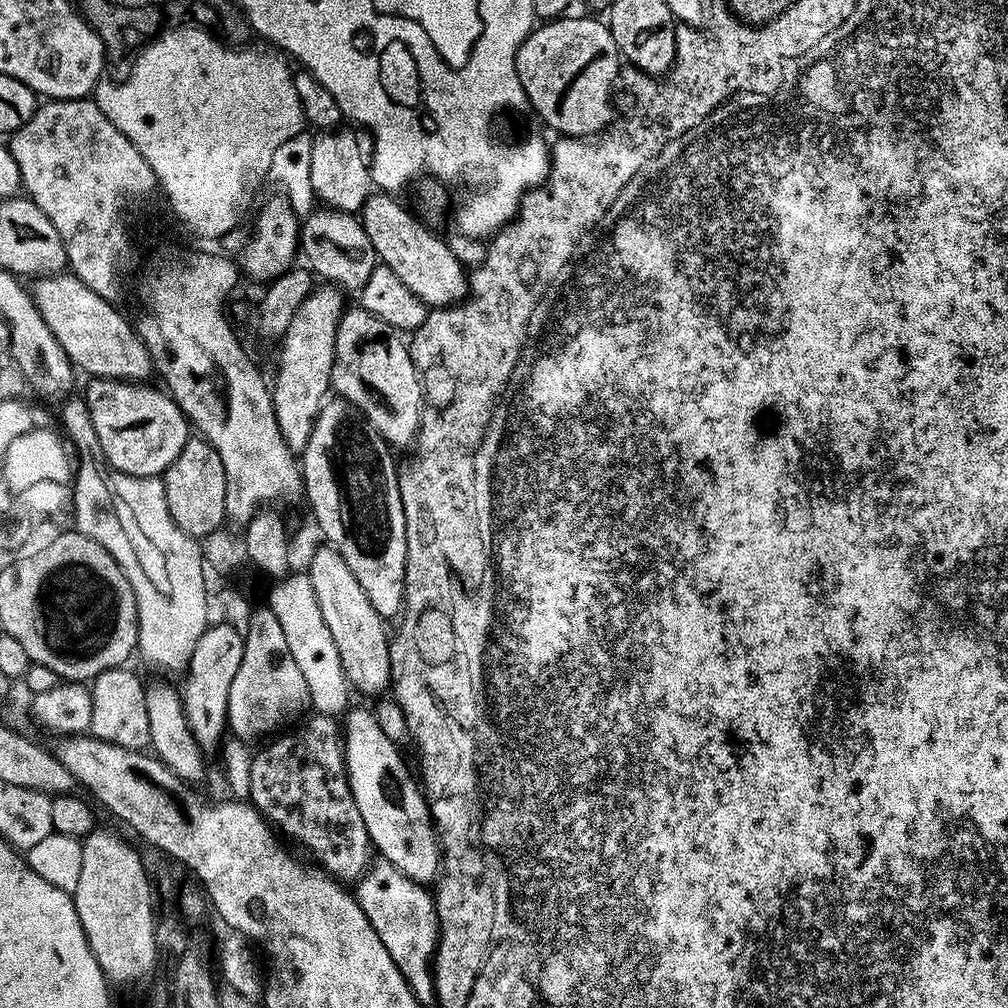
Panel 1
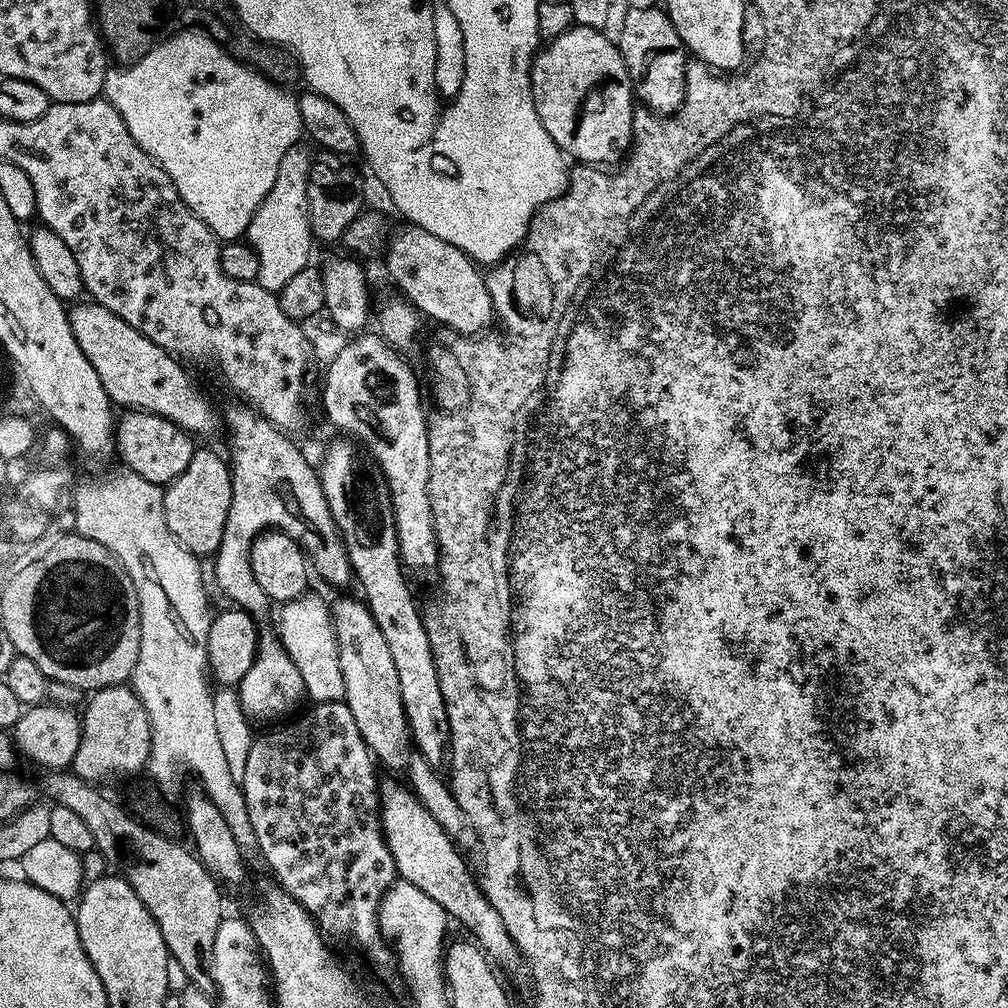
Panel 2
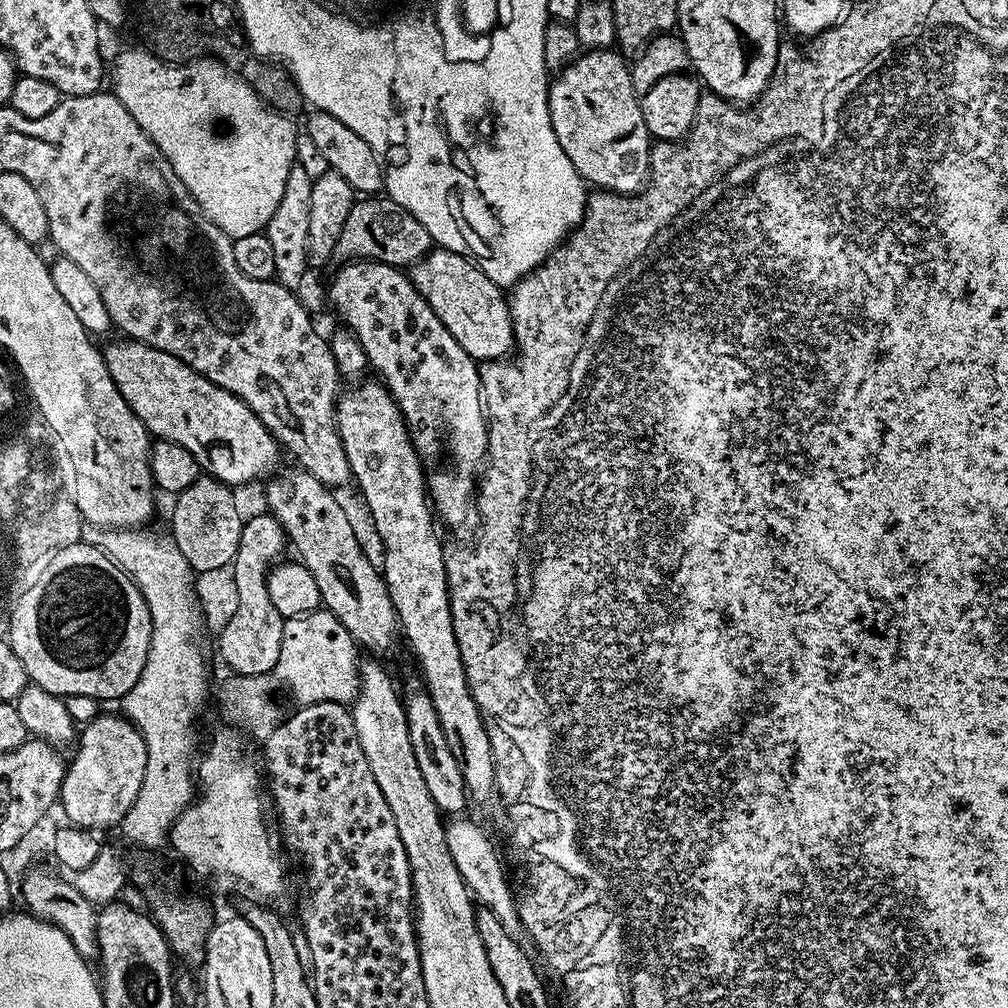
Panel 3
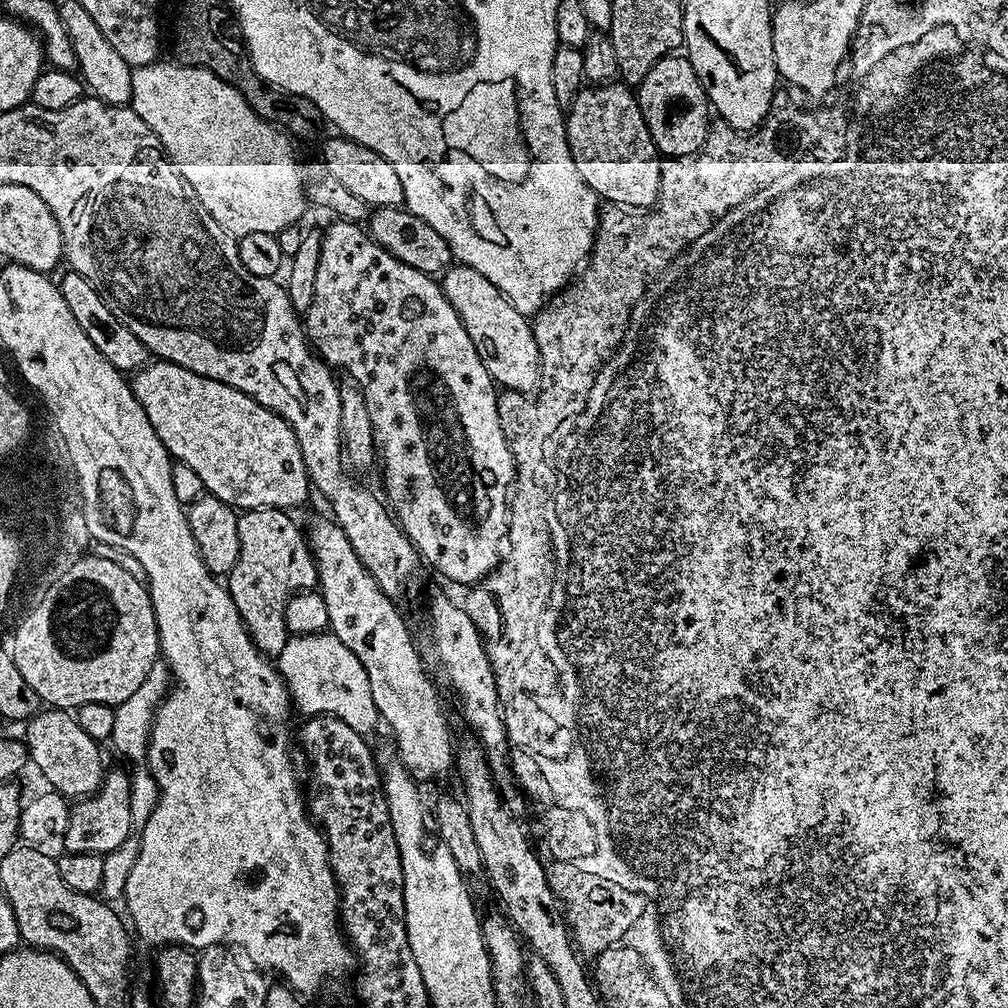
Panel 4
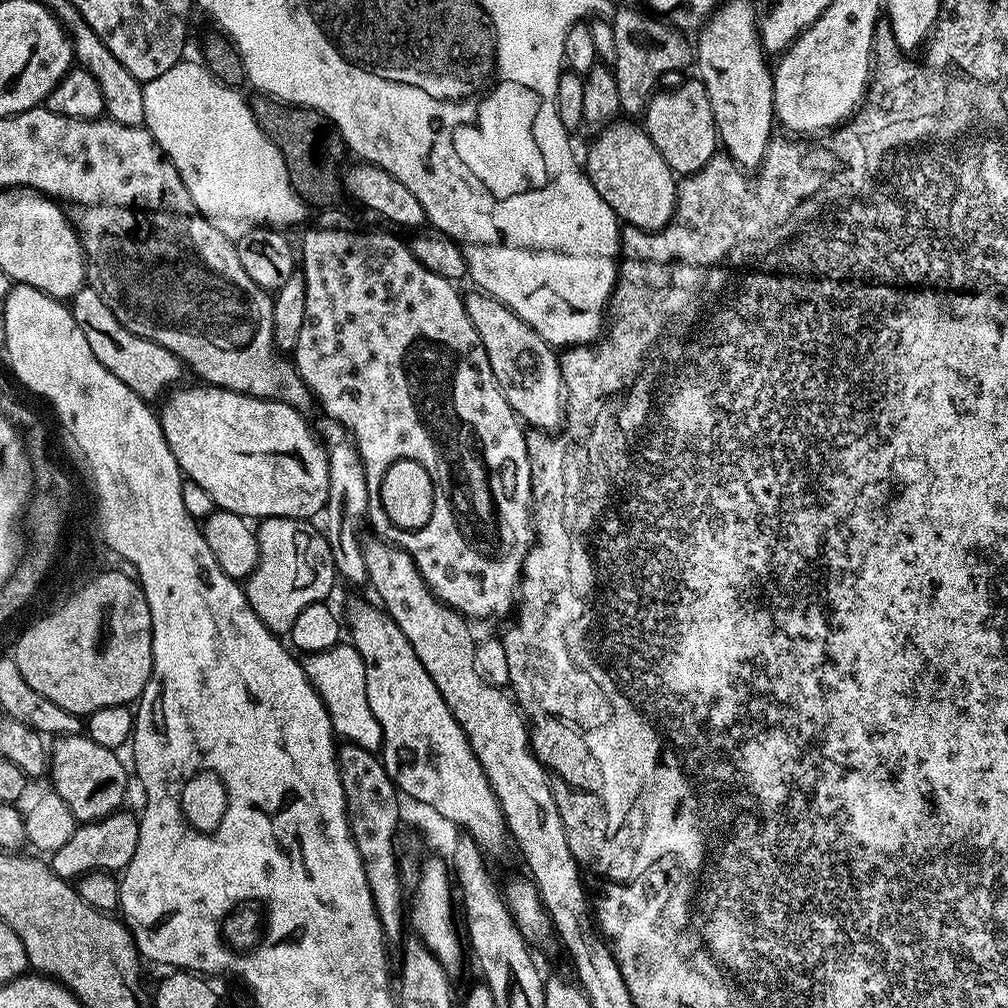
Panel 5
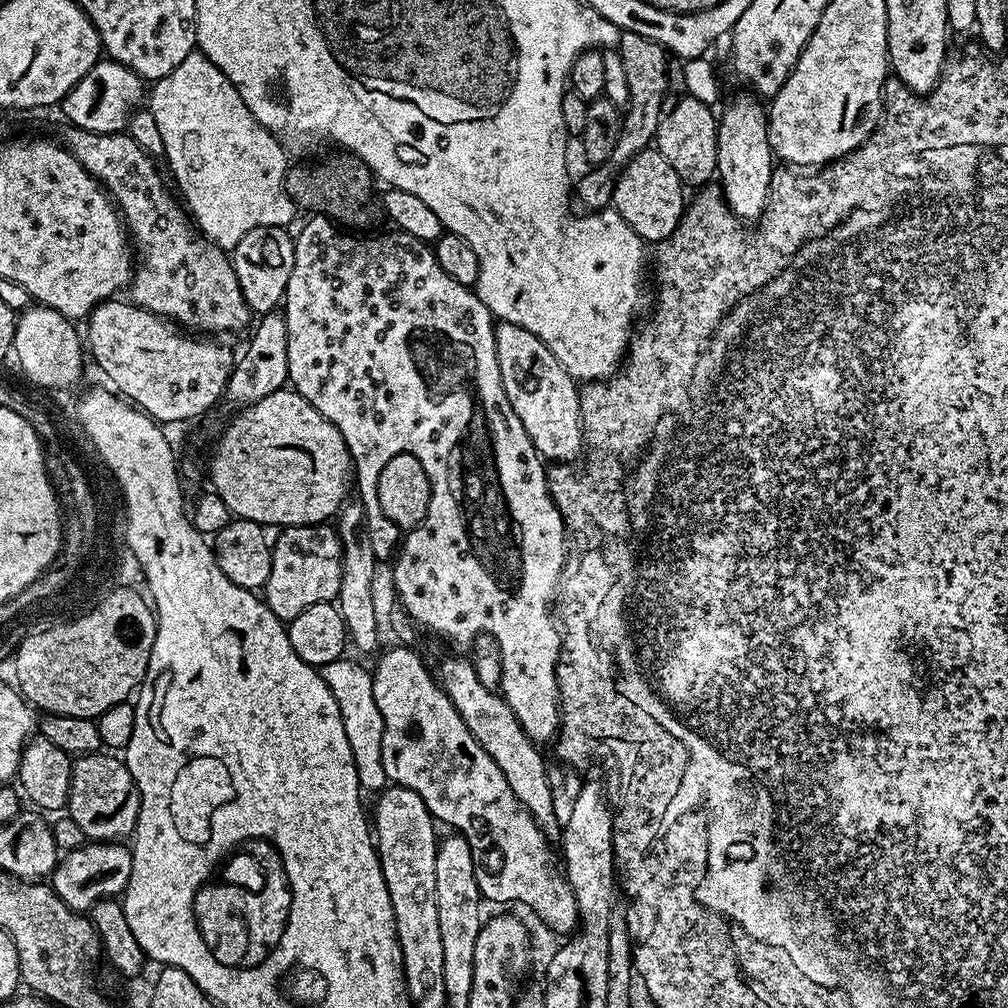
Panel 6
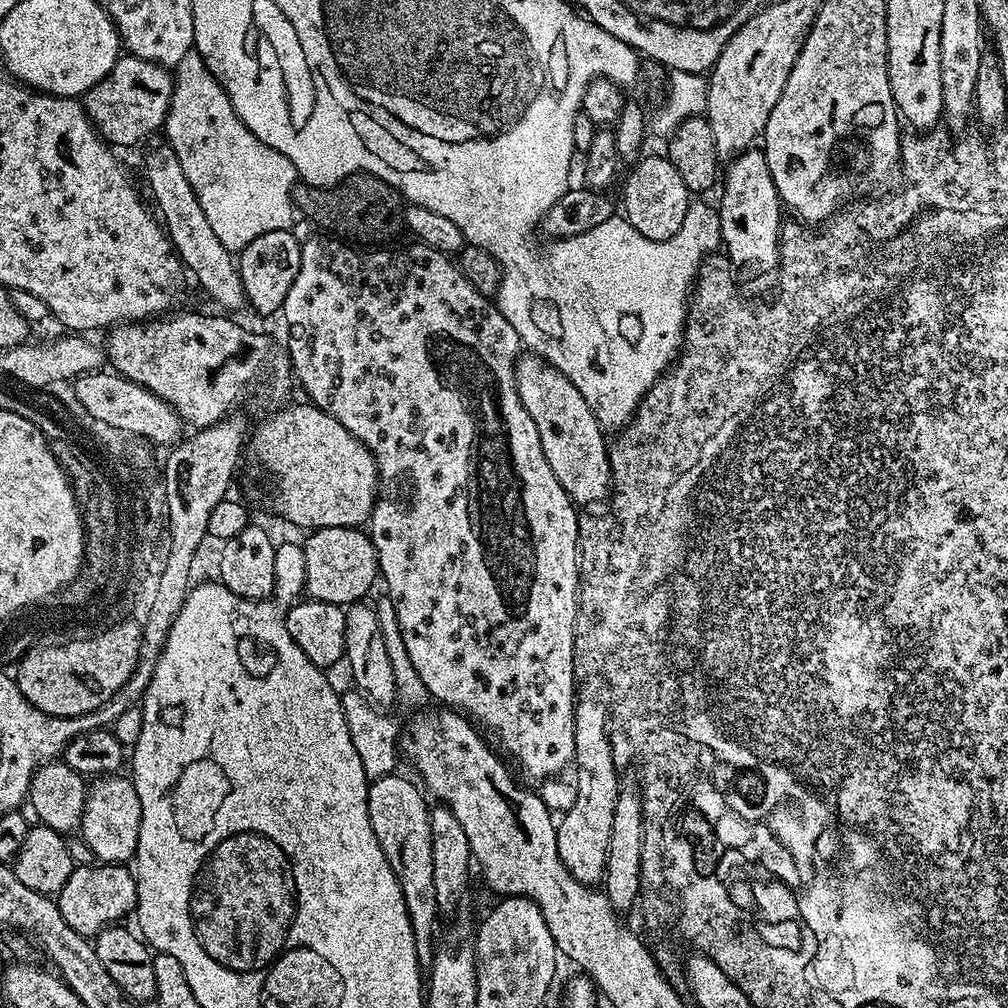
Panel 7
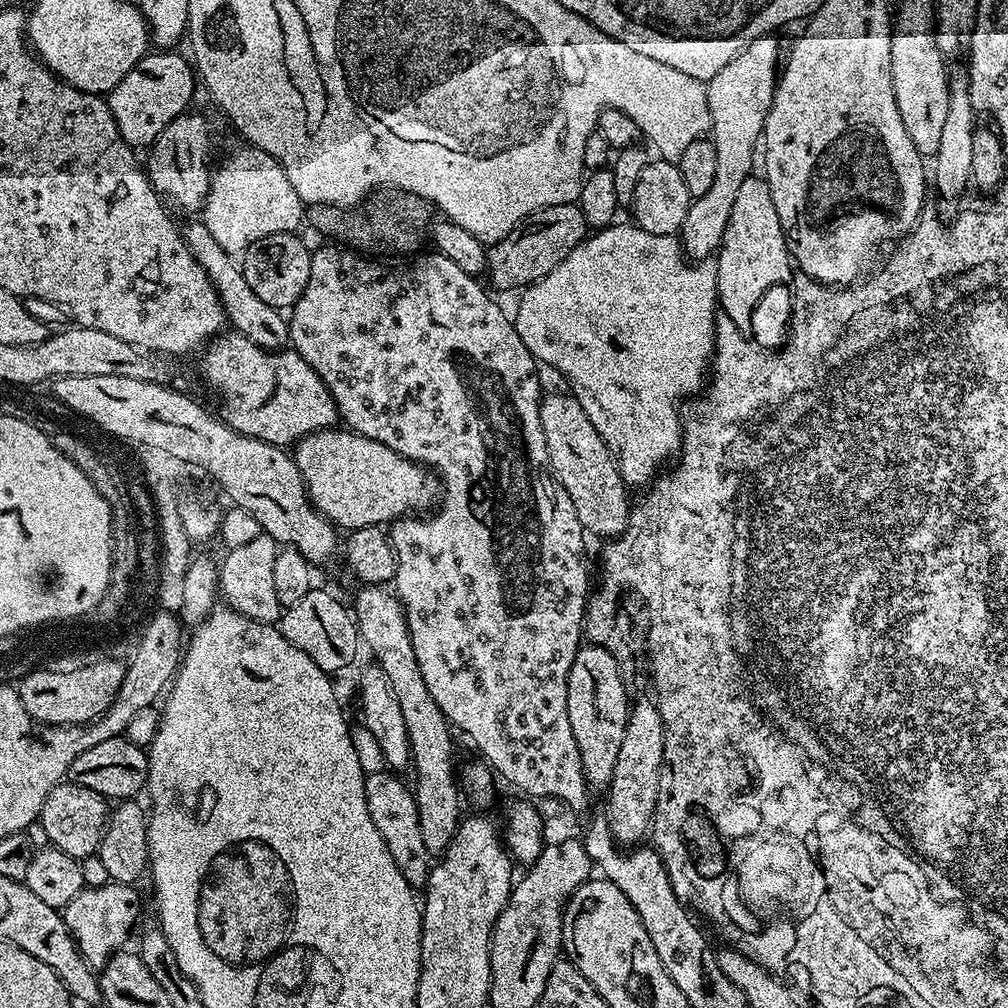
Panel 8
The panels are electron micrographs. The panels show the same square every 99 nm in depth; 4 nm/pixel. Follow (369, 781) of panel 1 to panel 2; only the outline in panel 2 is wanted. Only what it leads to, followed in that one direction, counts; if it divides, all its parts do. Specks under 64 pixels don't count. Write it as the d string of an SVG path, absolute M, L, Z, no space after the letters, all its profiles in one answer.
M388 780L379 785L380 793L380 828L384 832L384 840L388 843L390 854L396 863L399 879L413 883L427 897L432 898L438 906L445 909L447 915L457 920L471 939L482 949L493 965L501 964L504 968L512 968L518 964L516 943L510 938L502 916L494 910L492 903L480 891L479 883L474 882L473 875L464 866L464 860L456 853L451 844L449 833L444 827L420 805L416 793L403 783L395 784Z

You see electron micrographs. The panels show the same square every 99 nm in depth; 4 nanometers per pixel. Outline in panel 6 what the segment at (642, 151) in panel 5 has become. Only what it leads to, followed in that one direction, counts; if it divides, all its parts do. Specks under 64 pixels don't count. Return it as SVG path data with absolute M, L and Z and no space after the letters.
M649 150L638 154L620 170L616 179L611 207L645 242L668 240L680 224L686 207L685 185L681 184L674 166L662 154Z

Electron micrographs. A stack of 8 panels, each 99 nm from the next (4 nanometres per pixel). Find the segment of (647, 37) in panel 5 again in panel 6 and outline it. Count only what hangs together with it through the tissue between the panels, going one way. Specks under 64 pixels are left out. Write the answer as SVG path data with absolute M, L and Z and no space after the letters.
M621 31L620 34L620 42L618 45L618 51L620 53L620 57L622 58L622 67L626 69L626 83L628 85L628 89L630 89L630 98L628 99L628 107L623 109L622 112L622 130L618 134L618 146L614 146L614 154L610 154L610 158L608 159L608 163L606 164L598 164L592 167L589 167L587 170L588 173L585 174L584 177L581 178L580 181L575 181L574 184L574 200L577 205L581 204L583 211L585 213L589 212L599 212L601 210L607 209L612 202L612 195L614 194L614 186L616 185L616 179L620 177L620 170L624 168L631 160L635 158L638 154L642 154L643 152L649 151L653 147L654 141L656 139L656 131L658 130L658 126L660 125L660 117L664 115L666 111L666 103L664 104L664 95L668 92L668 60L670 61L669 53L661 46L658 42L654 42L650 38L646 38L642 34L634 34L633 32L625 32Z

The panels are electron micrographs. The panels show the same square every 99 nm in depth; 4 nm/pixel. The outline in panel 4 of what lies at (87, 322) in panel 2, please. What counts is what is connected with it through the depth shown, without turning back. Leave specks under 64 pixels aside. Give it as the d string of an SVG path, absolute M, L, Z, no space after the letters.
M162 359L145 364L131 377L130 383L132 392L146 410L146 418L150 418L150 426L154 426L154 434L162 438L162 446L166 446L168 455L173 461L190 466L190 470L202 478L202 486L207 495L216 496L237 510L293 510L307 498L310 481L294 430L281 416L254 398L242 394L242 390L234 390L214 378L199 376L194 374L194 370L186 370L186 366L171 364Z

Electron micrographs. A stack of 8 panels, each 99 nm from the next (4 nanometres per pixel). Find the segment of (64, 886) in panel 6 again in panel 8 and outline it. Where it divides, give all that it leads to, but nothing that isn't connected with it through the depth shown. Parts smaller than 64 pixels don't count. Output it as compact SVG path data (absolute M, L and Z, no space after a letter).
M109 882L96 887L85 886L62 910L68 932L76 939L78 950L94 970L108 965L108 959L125 947L128 935L140 916L140 896L130 884Z

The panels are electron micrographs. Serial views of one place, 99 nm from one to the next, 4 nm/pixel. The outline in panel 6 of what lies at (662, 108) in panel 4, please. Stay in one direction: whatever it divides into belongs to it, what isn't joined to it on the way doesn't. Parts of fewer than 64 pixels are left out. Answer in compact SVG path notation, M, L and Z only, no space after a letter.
M687 94L681 95L682 98L676 105L669 107L664 115L660 117L660 125L656 131L656 139L654 141L655 151L662 154L662 158L666 158L666 162L670 162L670 166L674 166L674 174L678 174L681 184L685 186L704 186L709 183L708 179L716 176L716 159L718 158L718 142L716 141L716 125L718 123L717 113L704 104L698 98Z

